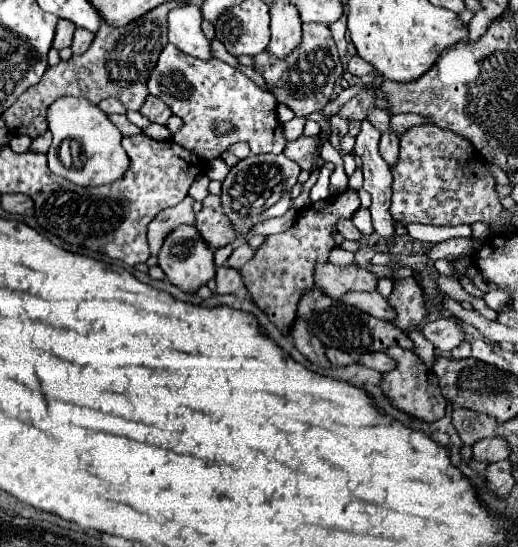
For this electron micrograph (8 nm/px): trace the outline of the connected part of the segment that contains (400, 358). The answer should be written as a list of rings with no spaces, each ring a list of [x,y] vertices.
[[[391,346],[385,350],[385,354],[389,358],[393,358],[397,364],[391,372],[383,372],[383,380],[381,380],[381,390],[387,396],[387,400],[391,402],[391,406],[405,412],[407,416],[411,416],[415,420],[423,420],[423,422],[439,420],[445,414],[447,400],[443,398],[441,388],[439,388],[433,372],[427,370],[425,364],[411,350]]]

